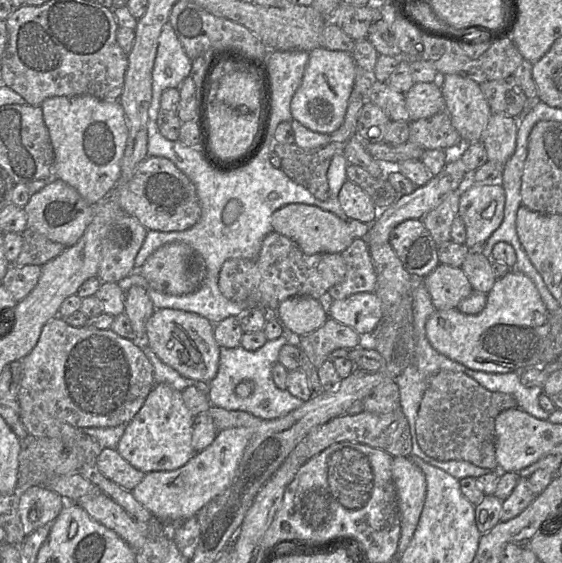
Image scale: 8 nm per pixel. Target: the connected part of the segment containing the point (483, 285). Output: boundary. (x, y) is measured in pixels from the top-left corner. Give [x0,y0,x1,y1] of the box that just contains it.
[460,250,496,293]

